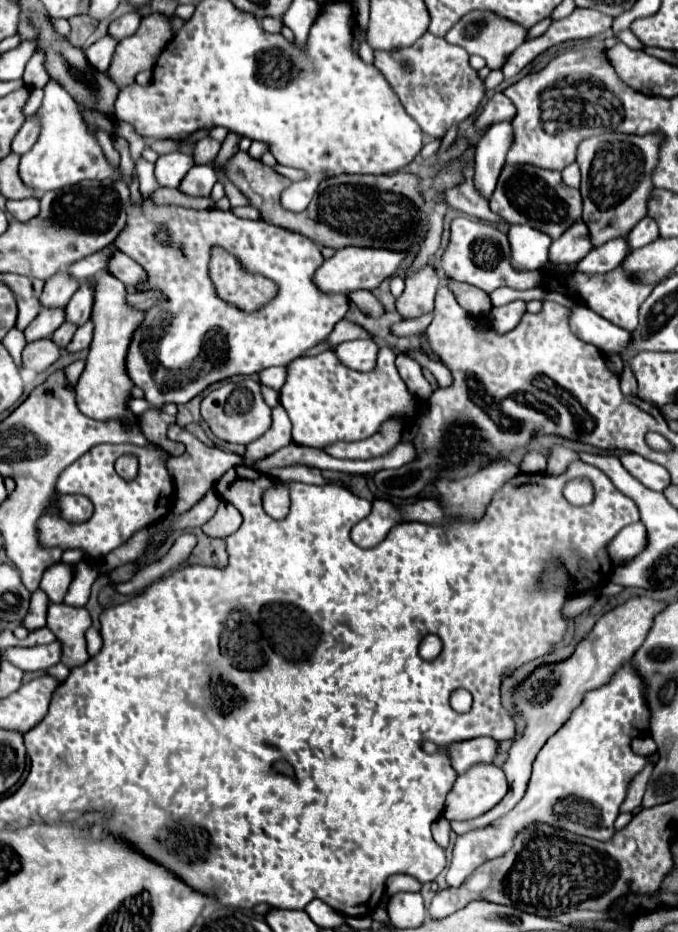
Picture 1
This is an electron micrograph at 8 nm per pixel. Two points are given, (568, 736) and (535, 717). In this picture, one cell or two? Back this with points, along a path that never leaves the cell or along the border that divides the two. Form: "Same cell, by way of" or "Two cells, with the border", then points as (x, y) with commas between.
Two cells, with the border (534, 762), (547, 739), (565, 726), (565, 723), (571, 718), (573, 711), (579, 708), (583, 699)

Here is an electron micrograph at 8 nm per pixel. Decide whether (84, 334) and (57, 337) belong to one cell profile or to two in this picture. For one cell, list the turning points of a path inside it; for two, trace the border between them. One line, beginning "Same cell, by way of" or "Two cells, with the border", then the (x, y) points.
Two cells, with the border (65, 351), (67, 345), (71, 343), (71, 339), (75, 334), (76, 328)

